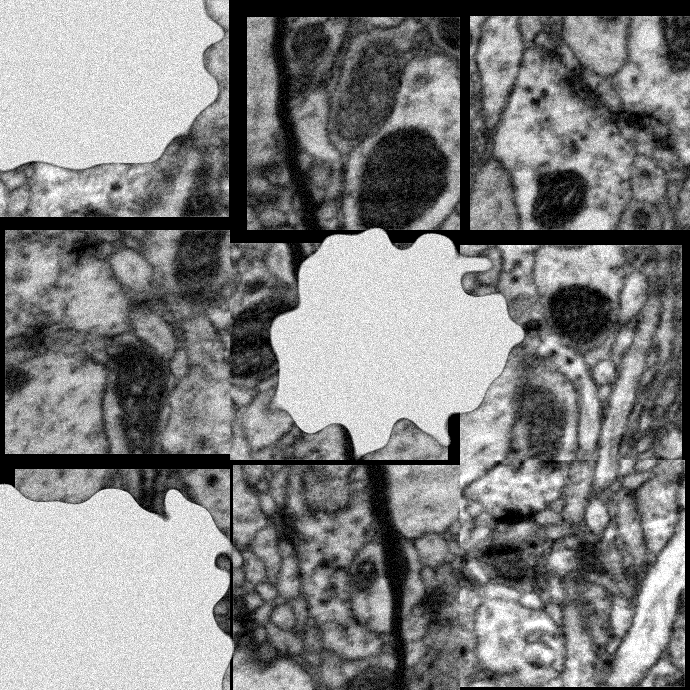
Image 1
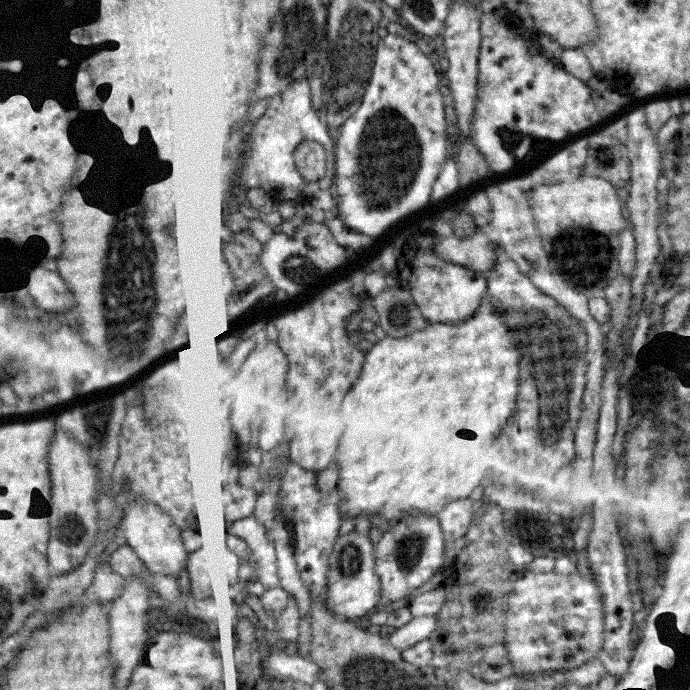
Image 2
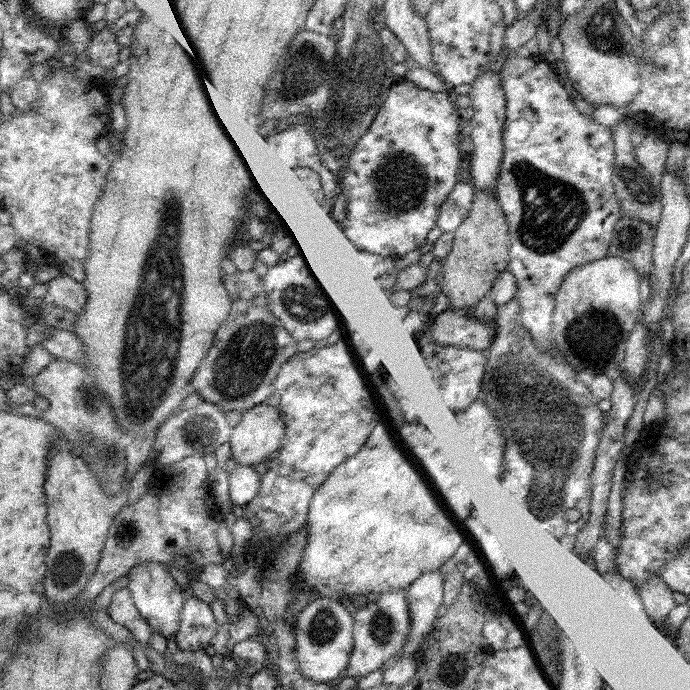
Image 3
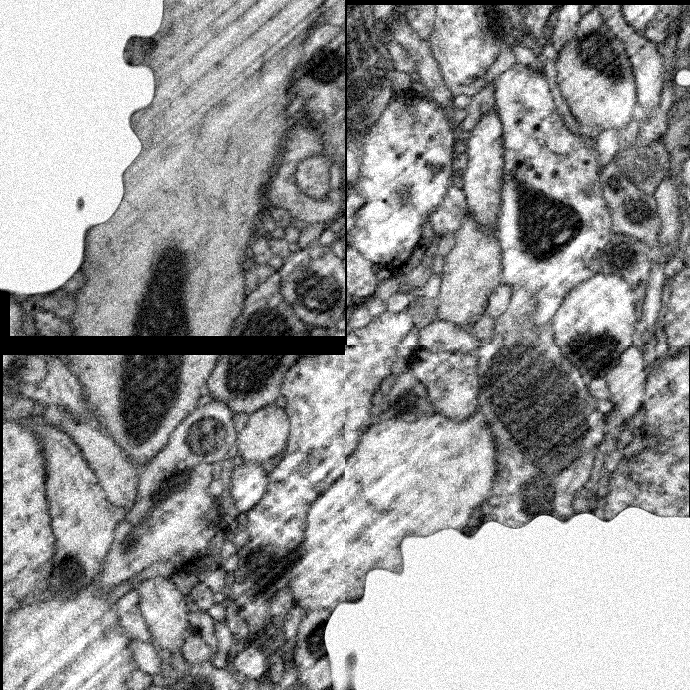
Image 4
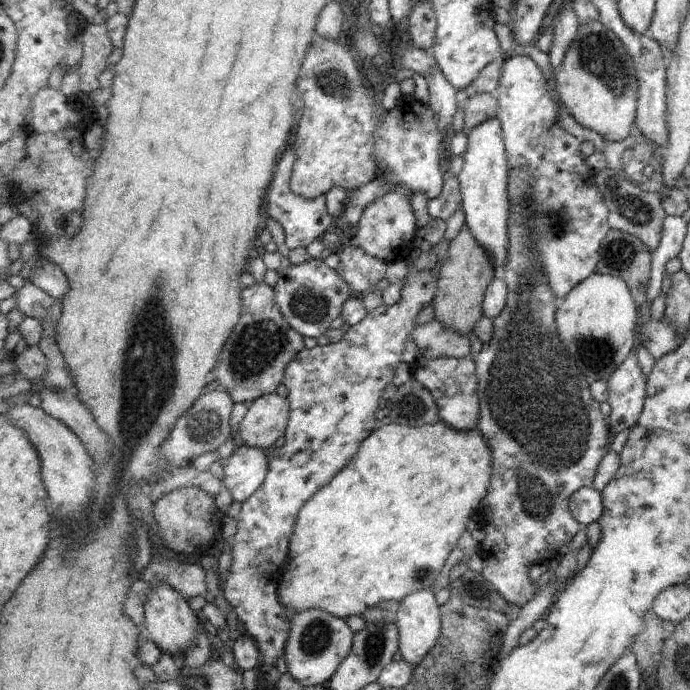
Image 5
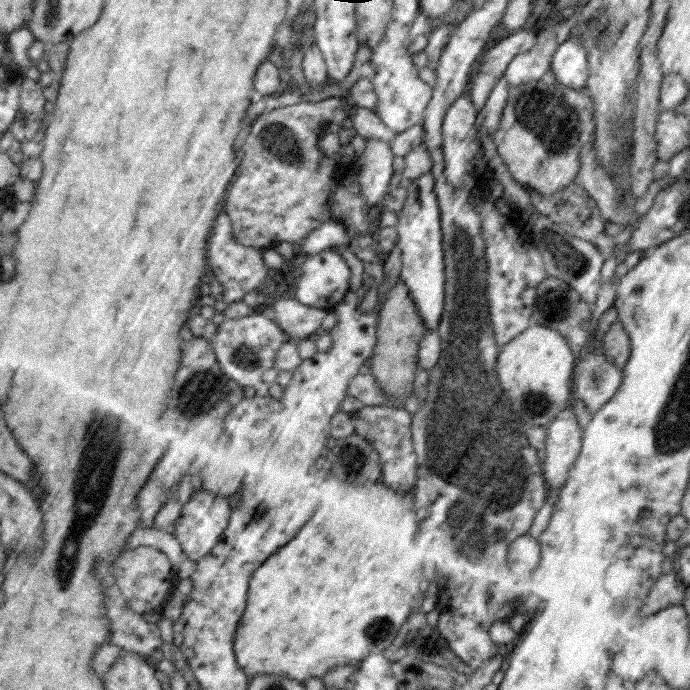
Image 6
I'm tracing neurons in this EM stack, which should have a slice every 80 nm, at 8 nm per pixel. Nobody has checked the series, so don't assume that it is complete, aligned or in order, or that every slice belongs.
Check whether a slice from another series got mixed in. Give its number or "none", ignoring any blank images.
none

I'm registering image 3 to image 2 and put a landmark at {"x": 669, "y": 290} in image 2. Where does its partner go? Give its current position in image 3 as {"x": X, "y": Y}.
{"x": 674, "y": 372}

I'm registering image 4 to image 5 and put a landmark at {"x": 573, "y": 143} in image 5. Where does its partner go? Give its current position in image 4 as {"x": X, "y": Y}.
{"x": 575, "y": 148}

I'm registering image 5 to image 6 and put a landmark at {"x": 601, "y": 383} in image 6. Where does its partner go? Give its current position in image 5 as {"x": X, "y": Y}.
{"x": 664, "y": 336}

